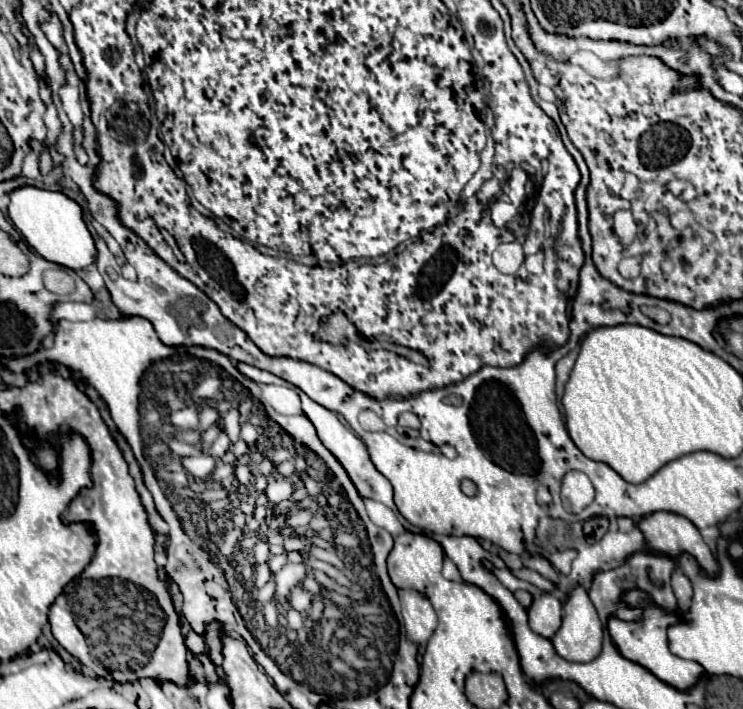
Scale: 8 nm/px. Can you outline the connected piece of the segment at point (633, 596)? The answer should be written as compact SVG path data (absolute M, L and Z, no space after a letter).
M633 589L633 591L625 593L623 599L627 603L631 603L633 607L641 607L645 611L645 617L643 617L643 621L633 621L633 623L625 623L625 621L619 621L619 619L609 619L607 627L609 627L611 639L617 645L617 649L621 651L621 655L639 663L639 665L643 665L653 675L657 675L661 681L665 681L665 683L669 683L677 689L689 689L693 683L697 683L697 679L703 675L703 667L699 667L699 663L695 663L695 661L681 659L681 657L673 655L667 647L667 627L677 623L677 617L669 615L667 611L663 611L659 607L655 607L651 603L651 599L639 589Z

